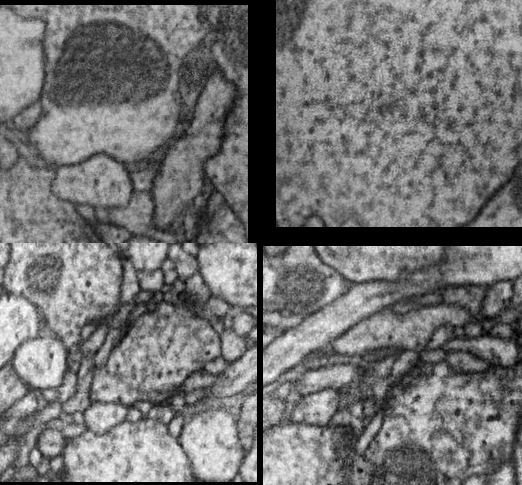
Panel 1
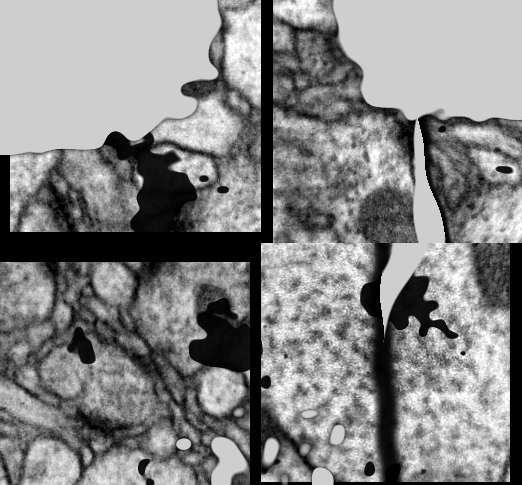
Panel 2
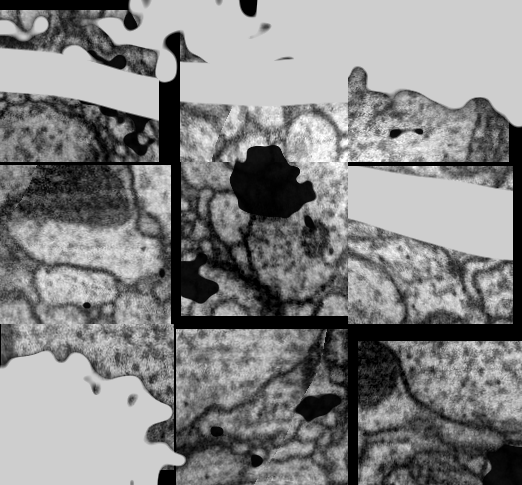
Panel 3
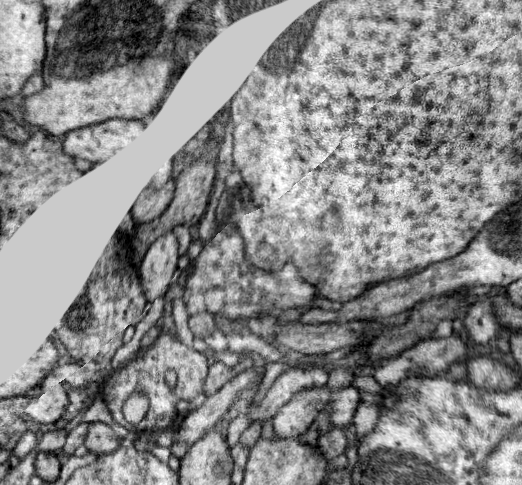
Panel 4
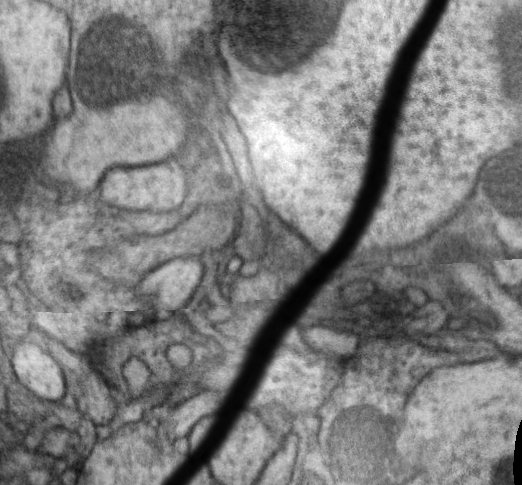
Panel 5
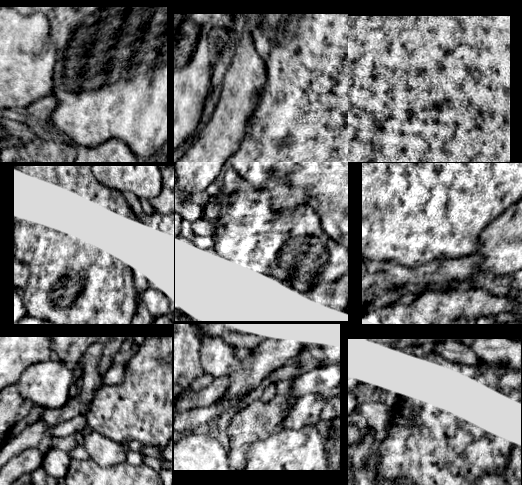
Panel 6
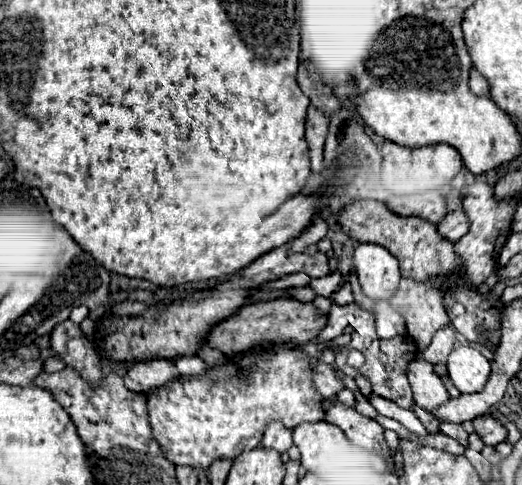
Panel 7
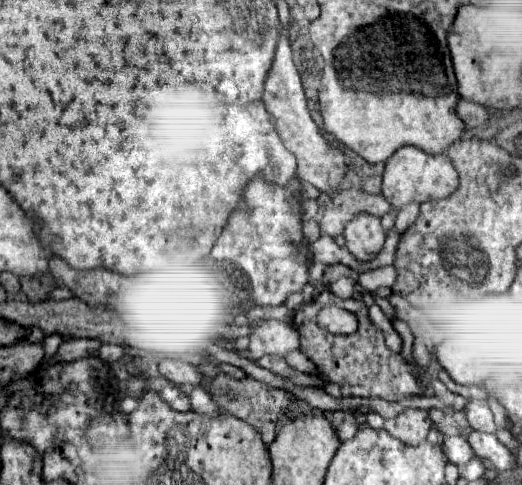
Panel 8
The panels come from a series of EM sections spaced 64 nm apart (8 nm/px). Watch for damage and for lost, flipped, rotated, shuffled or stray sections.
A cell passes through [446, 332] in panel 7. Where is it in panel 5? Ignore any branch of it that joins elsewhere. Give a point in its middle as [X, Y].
[71, 364]

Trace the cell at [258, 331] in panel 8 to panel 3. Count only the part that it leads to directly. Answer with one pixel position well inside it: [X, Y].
[267, 480]

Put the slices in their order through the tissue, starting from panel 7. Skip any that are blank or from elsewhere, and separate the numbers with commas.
7, 5, 3, 4, 2, 1, 6, 8

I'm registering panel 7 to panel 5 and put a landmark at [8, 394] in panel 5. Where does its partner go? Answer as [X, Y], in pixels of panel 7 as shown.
[510, 388]

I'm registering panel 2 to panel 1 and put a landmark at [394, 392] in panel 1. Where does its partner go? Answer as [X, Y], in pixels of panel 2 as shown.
[405, 141]

